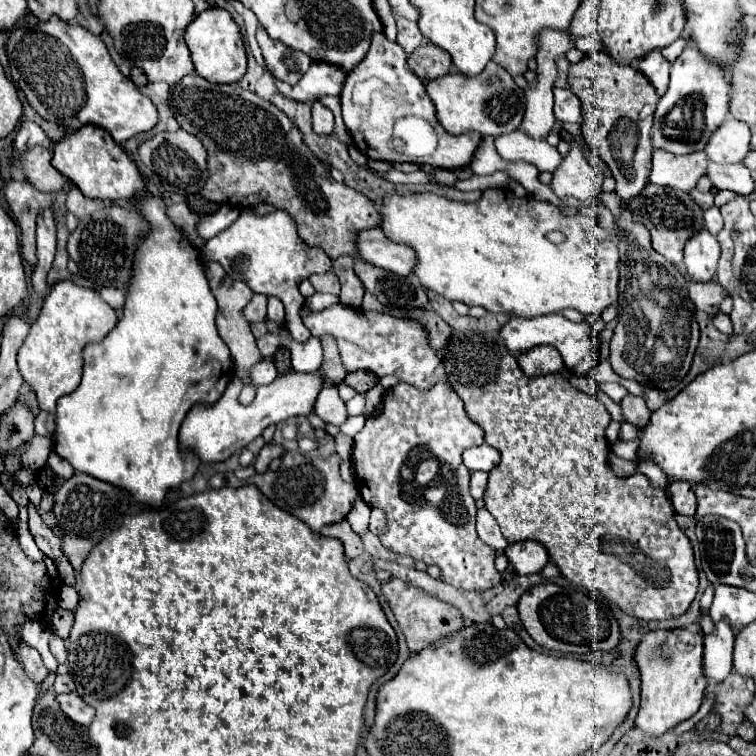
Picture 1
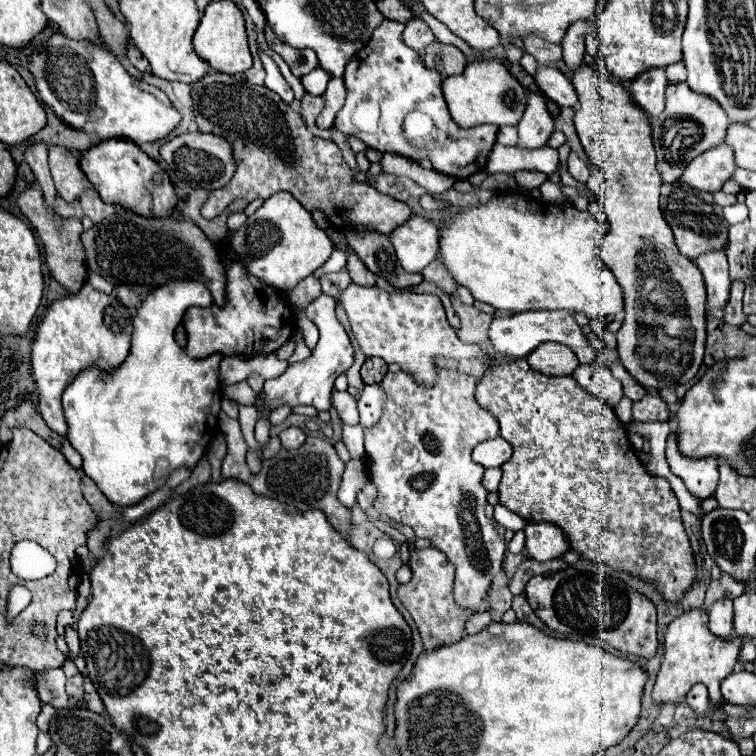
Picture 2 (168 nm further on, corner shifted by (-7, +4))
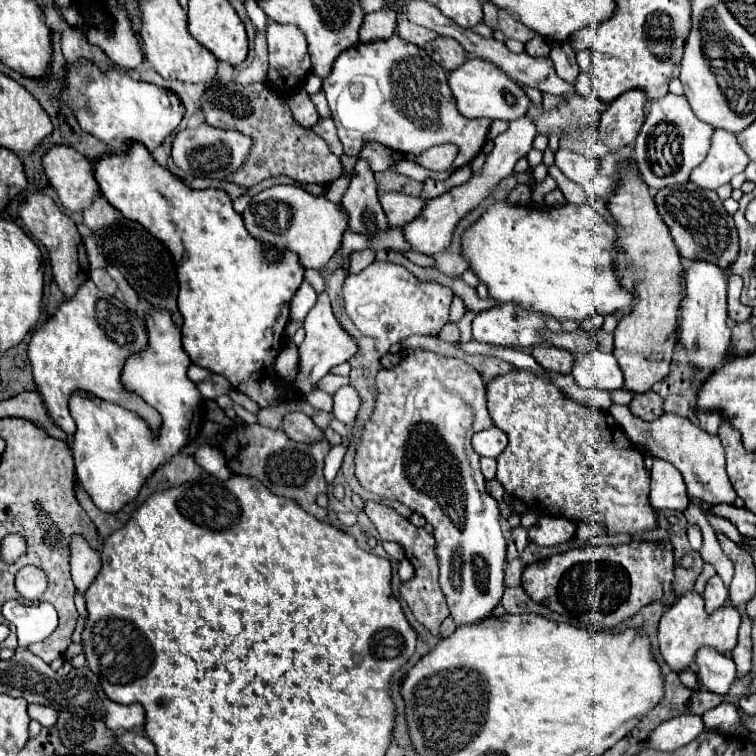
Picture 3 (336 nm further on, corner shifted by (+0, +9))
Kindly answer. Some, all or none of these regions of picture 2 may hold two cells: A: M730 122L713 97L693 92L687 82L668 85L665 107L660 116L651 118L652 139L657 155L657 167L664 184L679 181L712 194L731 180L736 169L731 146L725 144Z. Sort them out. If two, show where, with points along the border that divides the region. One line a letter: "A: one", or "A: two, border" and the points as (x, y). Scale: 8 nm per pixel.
A: two, border (724, 142), (722, 141), (697, 155), (679, 174), (679, 179)

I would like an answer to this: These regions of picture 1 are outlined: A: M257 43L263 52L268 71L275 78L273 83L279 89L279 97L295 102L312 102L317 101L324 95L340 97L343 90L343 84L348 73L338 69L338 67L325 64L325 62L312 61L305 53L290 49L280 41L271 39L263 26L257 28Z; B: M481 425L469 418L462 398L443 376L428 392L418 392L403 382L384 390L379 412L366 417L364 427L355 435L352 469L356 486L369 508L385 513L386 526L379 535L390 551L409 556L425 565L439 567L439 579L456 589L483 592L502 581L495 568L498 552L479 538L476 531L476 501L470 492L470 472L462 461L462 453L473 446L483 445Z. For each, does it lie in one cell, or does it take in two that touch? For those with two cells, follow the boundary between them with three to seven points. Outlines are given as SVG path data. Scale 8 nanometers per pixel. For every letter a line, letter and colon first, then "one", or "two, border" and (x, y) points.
A: two, border (312, 61), (308, 69), (295, 84), (289, 84), (279, 78), (275, 78)
B: one

